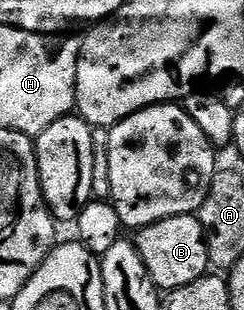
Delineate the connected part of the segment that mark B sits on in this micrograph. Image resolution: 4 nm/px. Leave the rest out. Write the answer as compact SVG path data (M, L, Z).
M197 214L177 215L168 217L164 221L156 221L152 225L141 228L135 235L138 236L133 236L134 248L140 253L159 292L169 293L192 285L211 270L206 234Z

